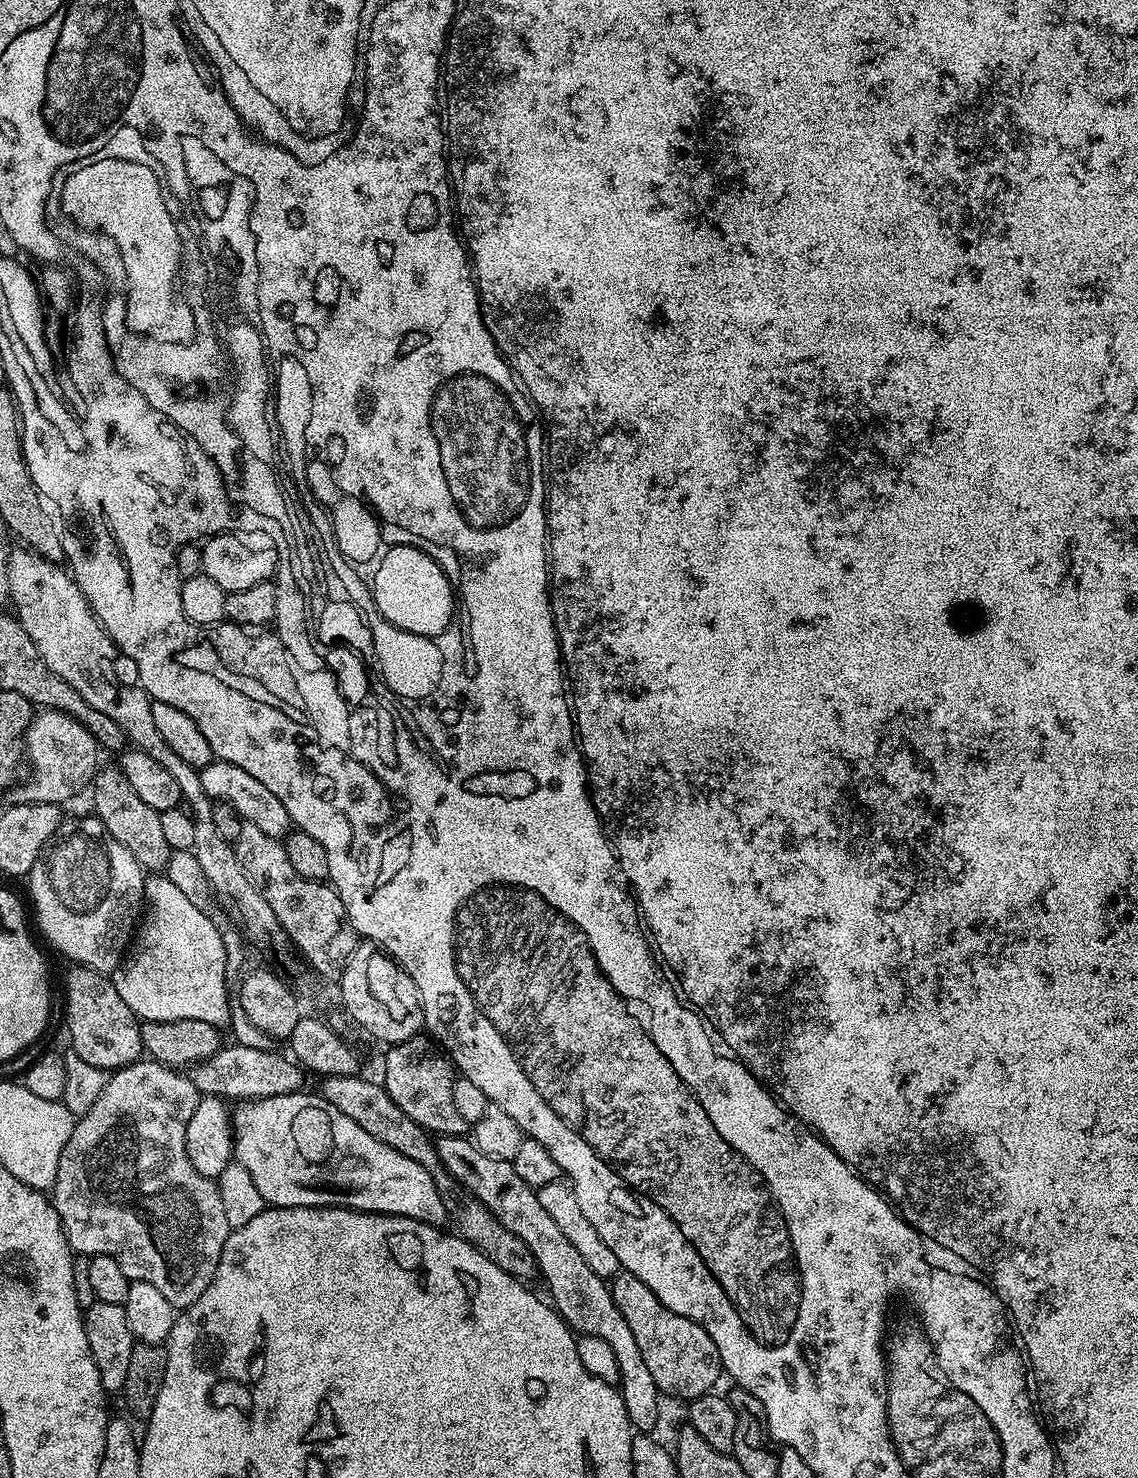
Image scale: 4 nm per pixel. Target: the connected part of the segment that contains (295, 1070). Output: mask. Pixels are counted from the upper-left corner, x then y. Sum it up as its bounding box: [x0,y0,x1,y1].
[186,1044,306,1102]

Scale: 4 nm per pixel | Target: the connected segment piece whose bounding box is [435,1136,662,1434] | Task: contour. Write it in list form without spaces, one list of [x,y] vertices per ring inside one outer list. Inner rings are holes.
[[[442,1136],[435,1141],[436,1153],[440,1164],[458,1183],[463,1186],[478,1202],[482,1202],[506,1228],[510,1234],[522,1238],[534,1254],[539,1275],[544,1275],[548,1283],[547,1295],[551,1303],[573,1333],[585,1332],[588,1336],[597,1336],[612,1351],[616,1359],[616,1372],[620,1375],[618,1391],[624,1399],[626,1414],[630,1418],[633,1429],[640,1434],[648,1434],[653,1430],[656,1419],[660,1416],[660,1387],[650,1375],[646,1362],[642,1362],[642,1350],[638,1350],[638,1342],[634,1342],[634,1334],[630,1334],[630,1326],[626,1326],[626,1318],[614,1306],[611,1287],[605,1277],[594,1274],[590,1266],[586,1266],[582,1254],[574,1250],[574,1246],[564,1237],[562,1230],[552,1221],[550,1214],[542,1202],[538,1202],[536,1189],[522,1178],[518,1178],[518,1170],[514,1170],[511,1160],[490,1158],[490,1154],[482,1154],[471,1139],[464,1136]]]

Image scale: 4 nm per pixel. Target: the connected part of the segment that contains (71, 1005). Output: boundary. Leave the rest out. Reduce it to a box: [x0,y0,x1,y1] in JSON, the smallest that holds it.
[64,966,144,1070]

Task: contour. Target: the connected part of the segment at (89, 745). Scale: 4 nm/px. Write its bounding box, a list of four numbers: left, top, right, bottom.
[7,710,100,805]

